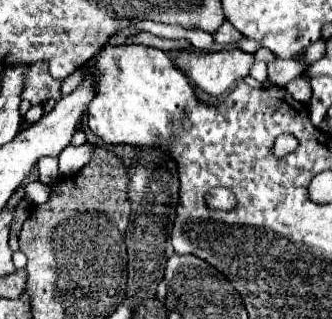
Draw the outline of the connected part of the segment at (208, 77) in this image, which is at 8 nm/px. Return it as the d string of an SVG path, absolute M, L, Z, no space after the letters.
M242 49L218 51L218 53L186 53L178 55L178 65L190 75L190 79L210 95L222 95L232 83L244 79L254 63L254 55Z

